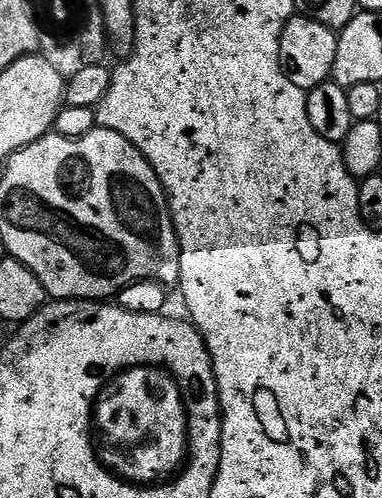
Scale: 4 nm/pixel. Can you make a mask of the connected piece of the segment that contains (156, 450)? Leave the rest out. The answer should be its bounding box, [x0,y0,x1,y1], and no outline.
[98,371,189,481]

